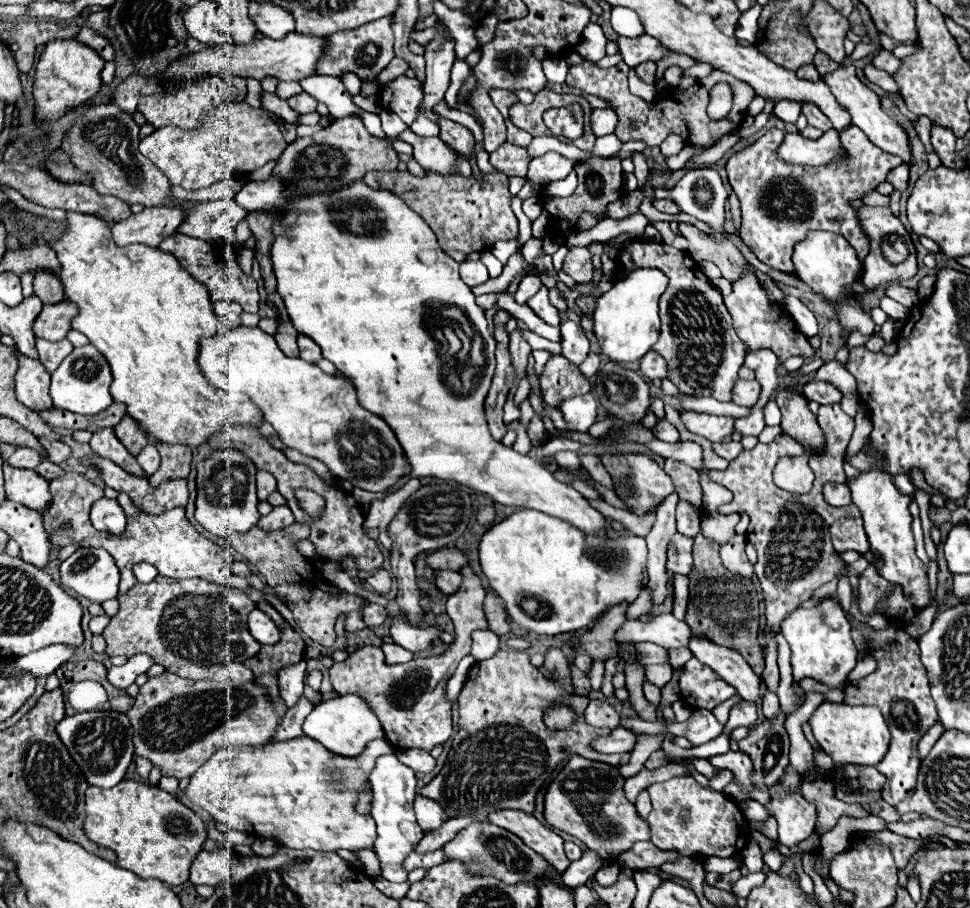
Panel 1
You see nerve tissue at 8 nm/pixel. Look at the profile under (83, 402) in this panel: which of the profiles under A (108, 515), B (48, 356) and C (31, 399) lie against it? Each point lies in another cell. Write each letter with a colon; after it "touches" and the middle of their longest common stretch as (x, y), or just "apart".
A: apart
B: touches (62, 360)
C: touches (49, 390)

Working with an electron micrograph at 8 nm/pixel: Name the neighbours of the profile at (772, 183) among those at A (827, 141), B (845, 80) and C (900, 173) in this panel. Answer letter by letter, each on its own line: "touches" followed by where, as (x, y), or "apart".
A: touches (811, 165)
B: touches (876, 145)
C: touches (892, 170)

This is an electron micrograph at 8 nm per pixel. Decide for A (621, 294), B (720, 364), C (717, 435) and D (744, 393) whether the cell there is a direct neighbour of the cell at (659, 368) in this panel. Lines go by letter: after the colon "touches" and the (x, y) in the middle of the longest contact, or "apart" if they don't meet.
A: touches (644, 354)
B: touches (663, 358)
C: apart
D: apart

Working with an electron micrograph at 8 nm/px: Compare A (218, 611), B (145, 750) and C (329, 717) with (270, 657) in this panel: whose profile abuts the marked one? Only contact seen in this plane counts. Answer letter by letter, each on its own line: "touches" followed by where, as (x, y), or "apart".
A: touches (253, 655)
B: touches (265, 692)
C: apart

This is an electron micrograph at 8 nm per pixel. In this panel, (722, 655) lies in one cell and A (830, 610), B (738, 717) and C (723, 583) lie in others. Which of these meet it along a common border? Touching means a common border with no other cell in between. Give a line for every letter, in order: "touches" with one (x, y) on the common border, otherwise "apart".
A: apart
B: touches (750, 701)
C: touches (730, 649)

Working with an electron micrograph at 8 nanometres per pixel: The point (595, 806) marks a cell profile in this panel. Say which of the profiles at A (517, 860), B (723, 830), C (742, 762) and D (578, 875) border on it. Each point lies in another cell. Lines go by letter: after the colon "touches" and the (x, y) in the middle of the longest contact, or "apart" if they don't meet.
A: apart
B: touches (649, 829)
C: apart
D: touches (596, 853)

